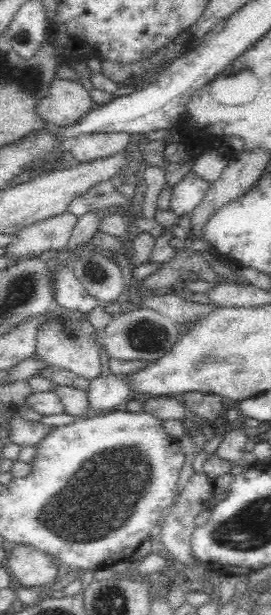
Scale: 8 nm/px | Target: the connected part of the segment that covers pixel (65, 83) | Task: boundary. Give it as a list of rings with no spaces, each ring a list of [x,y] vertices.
[[[55,78],[36,111],[43,120],[64,127],[82,119],[93,109],[92,103],[90,92],[80,82]]]

